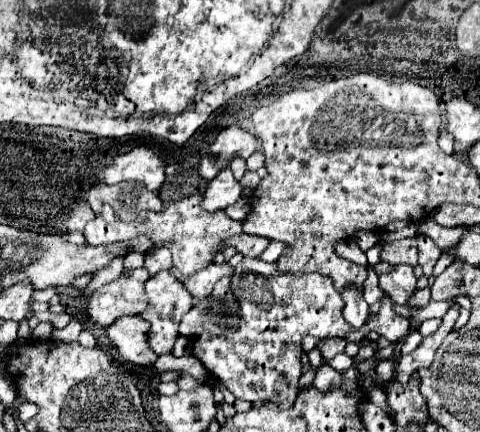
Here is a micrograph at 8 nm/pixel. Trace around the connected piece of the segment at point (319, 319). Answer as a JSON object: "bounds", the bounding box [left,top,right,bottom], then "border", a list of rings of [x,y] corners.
{"bounds":[192,257,352,403],"border":[[[244,257],[234,267],[232,293],[238,303],[238,325],[228,327],[220,337],[204,331],[192,341],[192,355],[238,399],[294,403],[302,377],[302,337],[346,337],[352,331],[342,317],[340,293],[328,277],[278,273],[274,261],[266,263],[258,257]]]}

